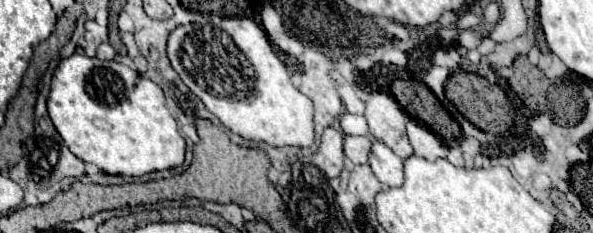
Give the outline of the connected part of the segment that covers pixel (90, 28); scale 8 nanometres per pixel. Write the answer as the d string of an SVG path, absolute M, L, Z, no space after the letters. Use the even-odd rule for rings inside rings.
M87 20L85 22L85 54L87 56L95 56L95 50L101 42L107 42L107 28L99 26L95 20Z

